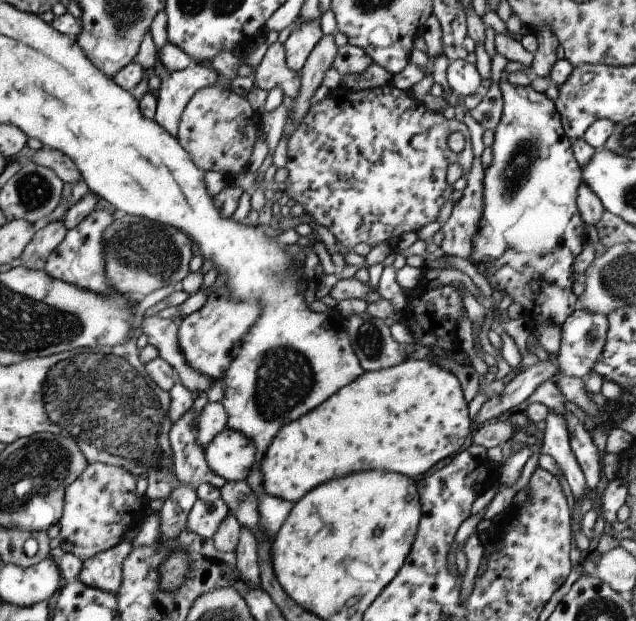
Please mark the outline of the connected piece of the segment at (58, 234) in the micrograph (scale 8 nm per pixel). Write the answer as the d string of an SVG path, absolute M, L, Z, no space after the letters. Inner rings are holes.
M62 217L48 222L33 233L32 239L25 245L19 258L21 265L28 269L41 270L47 255L63 240L66 233Z

